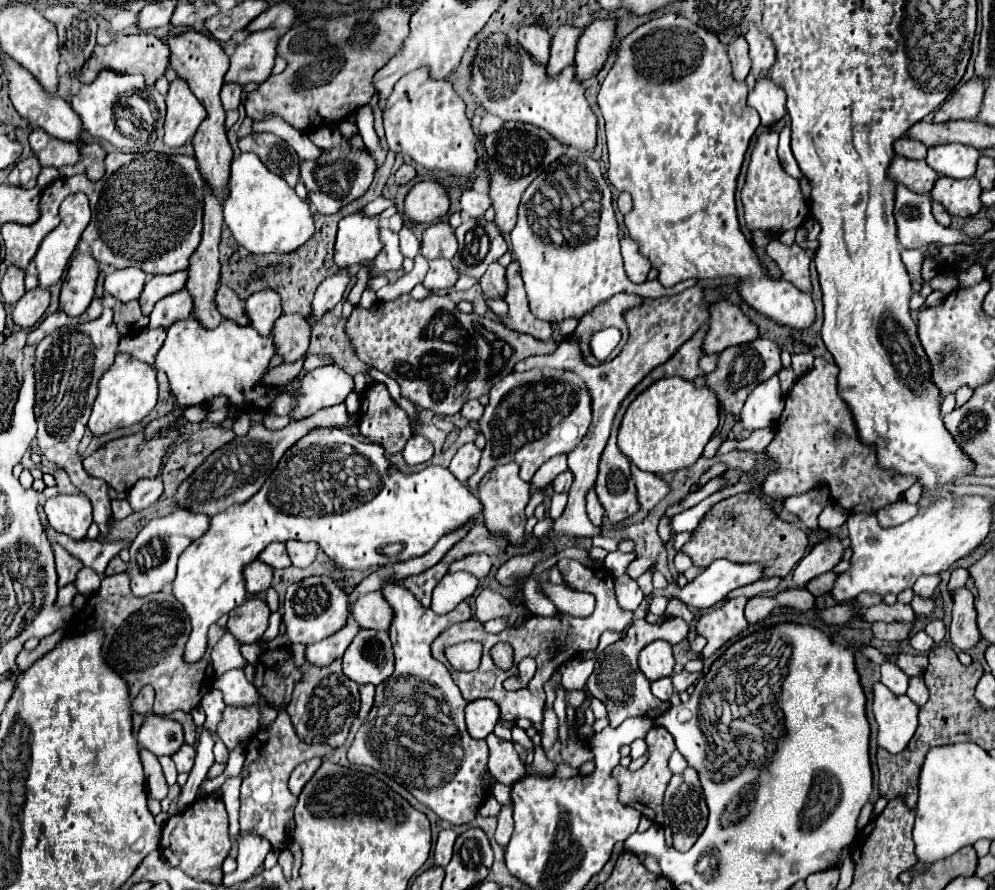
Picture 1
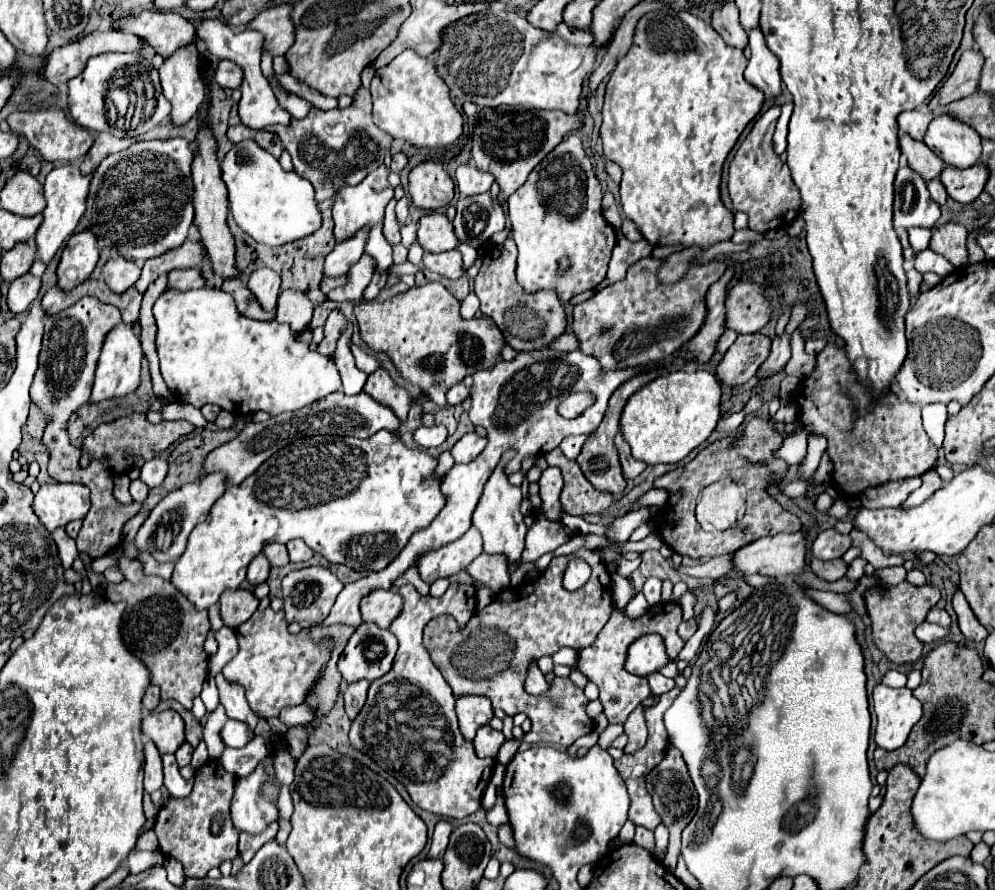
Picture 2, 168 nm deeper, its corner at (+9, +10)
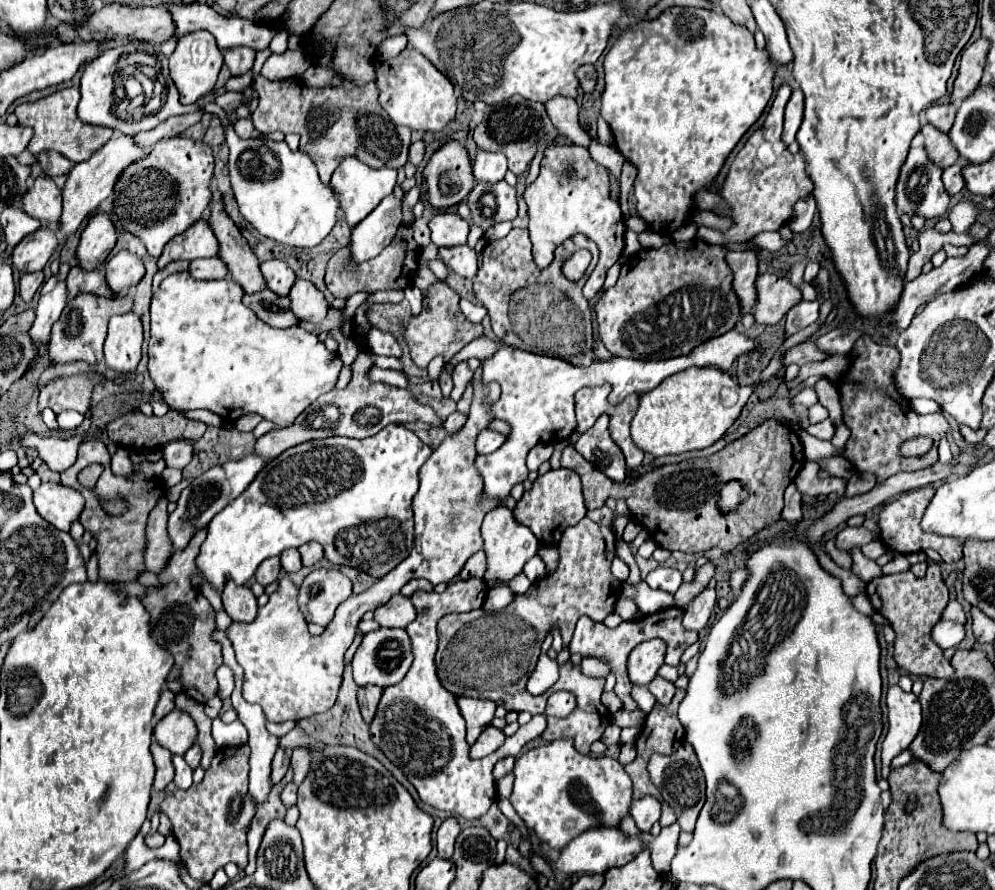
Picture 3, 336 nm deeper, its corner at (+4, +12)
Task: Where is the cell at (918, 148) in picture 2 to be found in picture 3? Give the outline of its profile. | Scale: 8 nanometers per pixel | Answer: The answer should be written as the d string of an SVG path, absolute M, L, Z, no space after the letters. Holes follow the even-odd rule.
M925 125L925 127L921 129L921 133L923 133L923 137L925 137L925 149L929 151L929 157L931 157L937 165L941 165L941 169L951 167L951 165L957 161L959 153L957 153L955 145L951 145L947 133L941 133L941 131L939 131L937 127L933 127L933 125Z

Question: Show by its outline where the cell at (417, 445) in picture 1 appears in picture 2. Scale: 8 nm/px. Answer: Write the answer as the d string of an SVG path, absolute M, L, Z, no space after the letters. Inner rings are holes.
M432 425L432 427L418 427L418 429L414 429L414 441L416 441L420 447L424 447L424 449L442 445L442 443L446 441L446 437L448 437L448 433L446 433L446 427L442 427L442 425Z

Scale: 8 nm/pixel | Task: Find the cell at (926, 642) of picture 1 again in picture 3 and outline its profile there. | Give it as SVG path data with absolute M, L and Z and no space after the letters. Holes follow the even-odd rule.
M941 619L935 625L935 633L931 633L931 637L941 649L949 649L949 647L955 647L963 641L965 627L961 623L955 623L955 621L943 621Z

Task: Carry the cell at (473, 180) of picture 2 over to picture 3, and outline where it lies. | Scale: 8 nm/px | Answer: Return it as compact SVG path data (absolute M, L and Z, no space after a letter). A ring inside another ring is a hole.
M477 151L473 159L473 175L477 181L497 183L507 173L507 157L505 153L493 153L493 151Z

